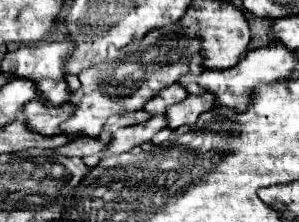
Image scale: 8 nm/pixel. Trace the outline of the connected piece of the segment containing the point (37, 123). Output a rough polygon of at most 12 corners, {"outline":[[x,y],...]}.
{"outline":[[43,98],[25,106],[25,120],[45,136],[61,132],[61,124],[77,108],[53,106]]}

